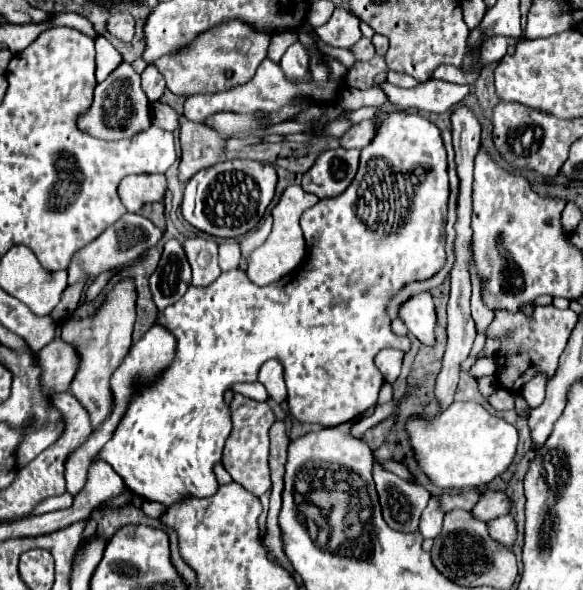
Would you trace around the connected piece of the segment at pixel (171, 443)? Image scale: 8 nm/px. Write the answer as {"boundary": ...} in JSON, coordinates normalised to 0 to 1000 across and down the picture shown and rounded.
{"boundary":[[[679,188],[679,192],[645,192],[642,195],[645,205],[645,225],[642,236],[621,253],[617,259],[617,283],[614,293],[607,300],[607,307],[597,314],[597,320],[590,327],[583,327],[580,334],[569,337],[549,337],[542,344],[542,351],[528,354],[518,371],[518,392],[521,392],[521,405],[525,405],[525,439],[521,449],[515,449],[504,466],[491,466],[463,483],[443,486],[429,476],[422,476],[422,469],[415,469],[415,456],[398,456],[381,463],[367,480],[360,480],[357,486],[333,486],[326,483],[319,500],[292,517],[288,524],[271,531],[271,547],[281,551],[305,578],[302,585],[302,608],[298,615],[281,629],[278,642],[264,653],[257,653],[254,659],[247,659],[244,669],[237,669],[220,700],[213,703],[213,710],[206,714],[199,734],[192,737],[192,744],[185,747],[185,754],[178,754],[178,761],[165,771],[165,778],[178,778],[185,781],[199,802],[213,812],[216,825],[230,836],[240,839],[254,849],[271,849],[278,856],[295,856],[298,849],[329,839],[329,842],[360,842],[370,836],[374,829],[374,815],[370,805],[364,798],[364,792],[381,778],[381,764],[384,764],[384,751],[391,744],[391,737],[398,734],[398,710],[391,703],[391,690],[384,686],[384,663],[398,659],[401,649],[432,649],[443,639],[443,625],[449,622],[453,612],[460,608],[473,608],[484,615],[487,622],[487,646],[491,646],[491,659],[494,659],[494,693],[497,703],[504,710],[511,710],[515,717],[545,717],[552,724],[576,724],[587,720],[593,714],[604,714],[611,707],[617,707],[631,690],[638,690],[648,676],[648,663],[655,653],[655,632],[648,629],[648,622],[642,619],[642,605],[652,592],[659,588],[679,588],[690,595],[700,595],[703,588],[703,575],[700,571],[683,571],[669,561],[669,541],[659,527],[662,510],[669,507],[669,500],[676,493],[683,493],[690,483],[696,483],[700,476],[727,476],[738,473],[744,463],[751,463],[762,449],[762,378],[765,378],[765,344],[768,344],[768,293],[765,293],[765,253],[755,232],[755,219],[734,205],[724,195],[710,195],[700,188]]]}

